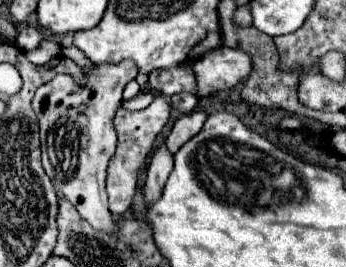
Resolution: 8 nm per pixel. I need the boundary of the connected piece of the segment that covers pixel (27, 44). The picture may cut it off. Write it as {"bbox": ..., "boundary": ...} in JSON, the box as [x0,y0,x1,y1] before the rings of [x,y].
{"bbox":[16,26,42,52],"boundary":[[[28,26],[26,30],[20,30],[18,36],[16,36],[16,46],[20,46],[24,52],[34,50],[40,42],[42,42],[42,34],[34,26]]]}

